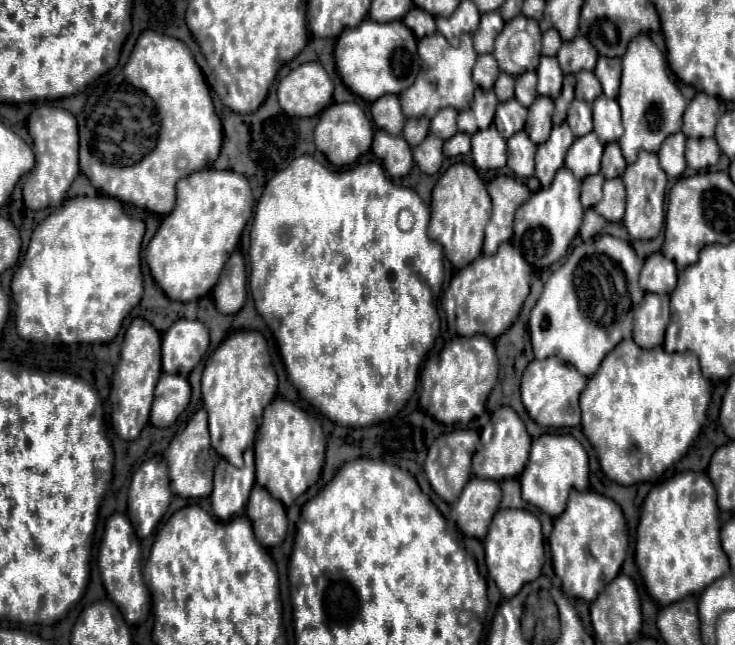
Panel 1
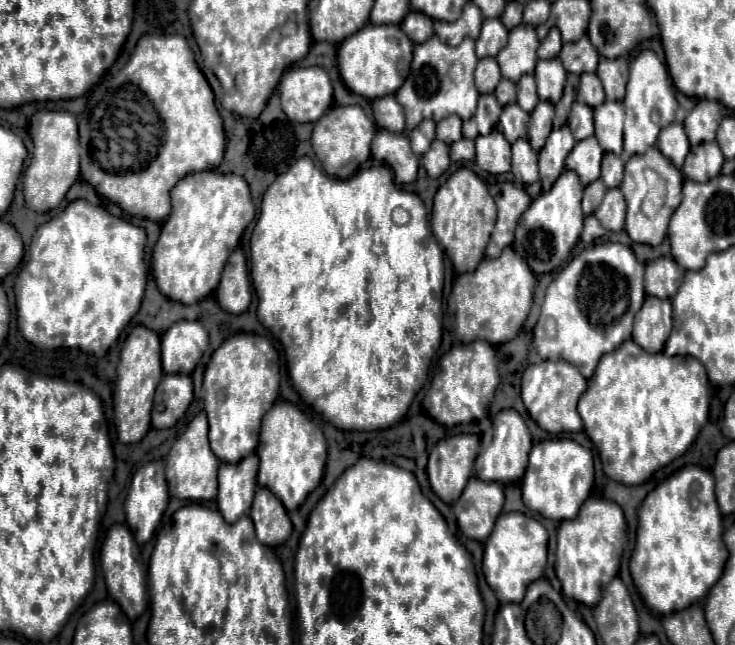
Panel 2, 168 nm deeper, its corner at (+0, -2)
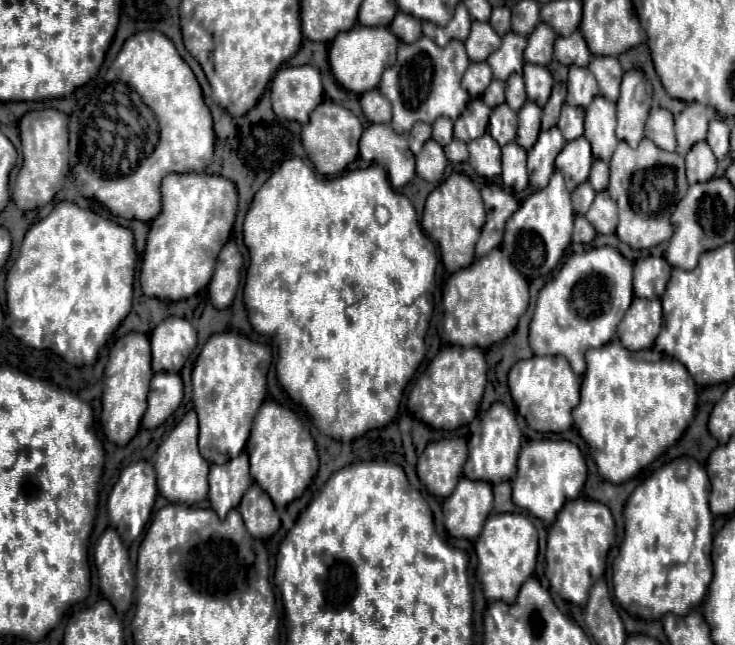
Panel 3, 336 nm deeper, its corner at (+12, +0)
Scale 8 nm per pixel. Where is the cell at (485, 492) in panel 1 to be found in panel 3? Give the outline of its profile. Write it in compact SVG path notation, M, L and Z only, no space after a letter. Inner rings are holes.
M460 478L456 490L444 500L444 524L450 536L476 540L488 514L492 512L492 486Z

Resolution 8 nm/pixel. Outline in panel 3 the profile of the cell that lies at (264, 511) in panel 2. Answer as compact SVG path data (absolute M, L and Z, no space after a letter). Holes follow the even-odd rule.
M252 484L244 494L240 502L240 514L254 538L270 538L280 528L280 516L270 496L258 484Z

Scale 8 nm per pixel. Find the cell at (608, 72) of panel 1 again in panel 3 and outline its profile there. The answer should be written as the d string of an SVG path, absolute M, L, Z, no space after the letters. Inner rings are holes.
M594 56L592 62L588 64L588 68L598 80L600 94L606 96L608 100L616 102L618 96L620 96L620 80L622 80L622 74L624 74L618 58L614 58L614 56Z

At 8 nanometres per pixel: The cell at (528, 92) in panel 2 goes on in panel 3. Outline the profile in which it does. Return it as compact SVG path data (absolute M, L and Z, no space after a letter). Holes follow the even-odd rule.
M522 74L510 76L508 82L506 82L506 104L508 104L512 110L520 110L524 102L526 102L526 92L524 92Z

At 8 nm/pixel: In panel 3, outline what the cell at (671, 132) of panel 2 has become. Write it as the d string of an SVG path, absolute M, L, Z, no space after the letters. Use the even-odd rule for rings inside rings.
M650 108L648 120L646 120L646 138L650 138L658 148L674 152L676 150L676 138L674 138L674 116L666 108Z

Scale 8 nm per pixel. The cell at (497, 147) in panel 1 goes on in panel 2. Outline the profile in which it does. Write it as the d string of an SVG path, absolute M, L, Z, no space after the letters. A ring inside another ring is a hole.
M492 130L488 136L476 138L476 164L490 174L502 174L510 170L510 142Z

